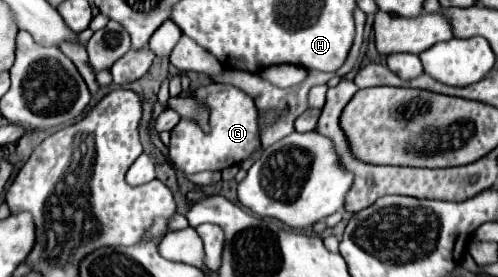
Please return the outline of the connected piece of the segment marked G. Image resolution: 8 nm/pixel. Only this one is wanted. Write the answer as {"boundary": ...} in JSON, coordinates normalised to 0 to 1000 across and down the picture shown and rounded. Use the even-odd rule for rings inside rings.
{"boundary":[[[418,300],[386,329],[386,357],[414,379],[422,430],[418,430],[418,480],[402,466],[402,451],[386,430],[365,422],[357,451],[345,466],[341,502],[341,567],[357,610],[369,625],[402,625],[402,617],[446,617],[466,596],[482,596],[502,574],[514,545],[526,538],[522,487],[518,487],[518,401],[510,365],[482,321],[446,300]]]}

